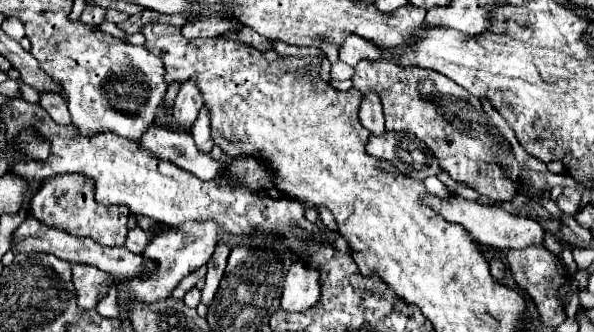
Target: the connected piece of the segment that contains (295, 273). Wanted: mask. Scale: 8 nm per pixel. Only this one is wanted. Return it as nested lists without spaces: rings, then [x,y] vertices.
[[[296,261],[288,269],[282,291],[282,309],[306,311],[318,303],[320,297],[320,271],[306,261]]]

